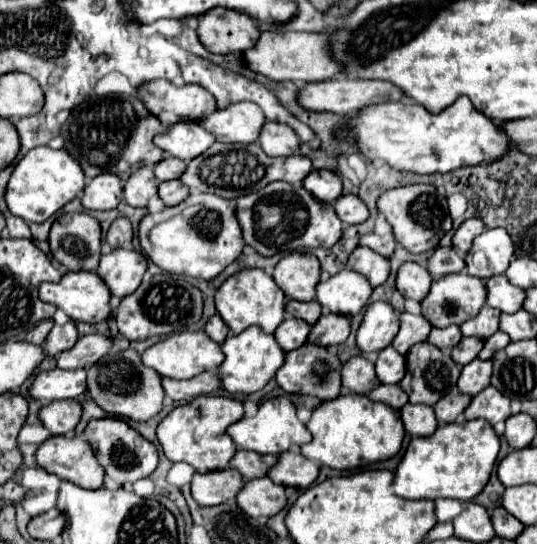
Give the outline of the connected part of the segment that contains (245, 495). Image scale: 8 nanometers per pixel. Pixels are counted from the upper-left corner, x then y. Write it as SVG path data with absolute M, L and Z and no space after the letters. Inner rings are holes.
M254 478L244 482L236 496L238 506L252 518L274 516L286 506L286 492L282 486L276 486L270 478Z

